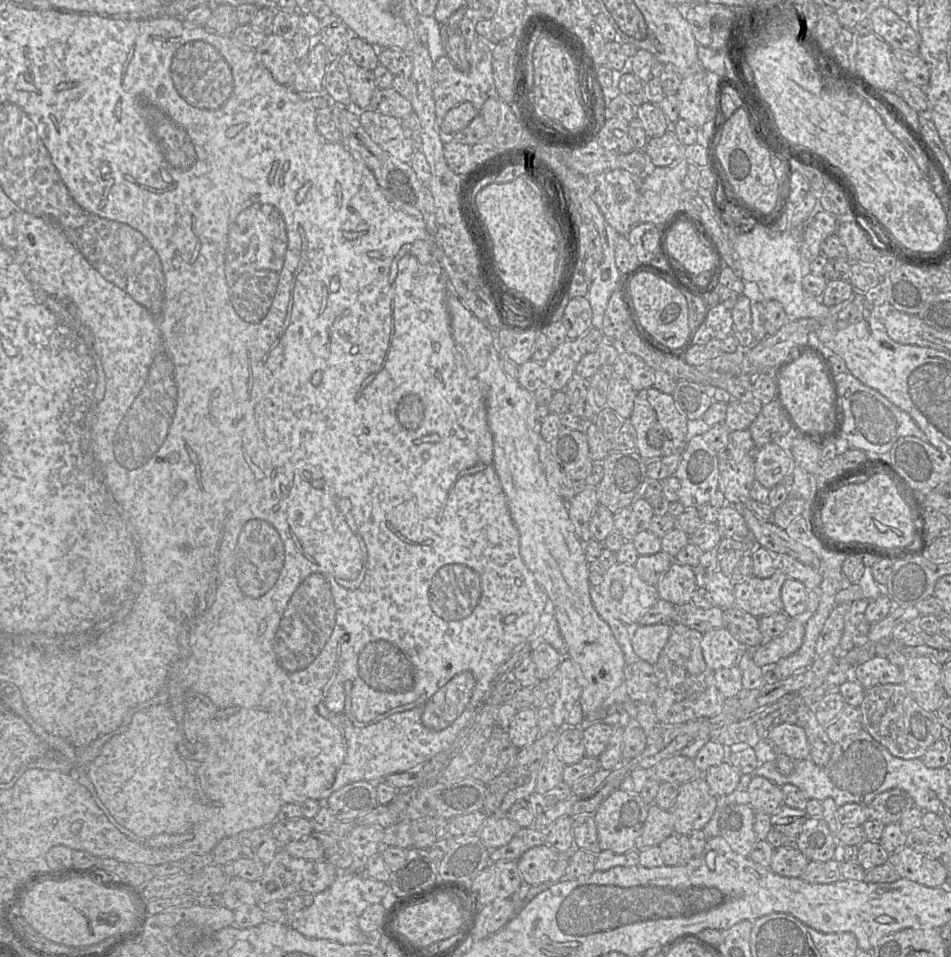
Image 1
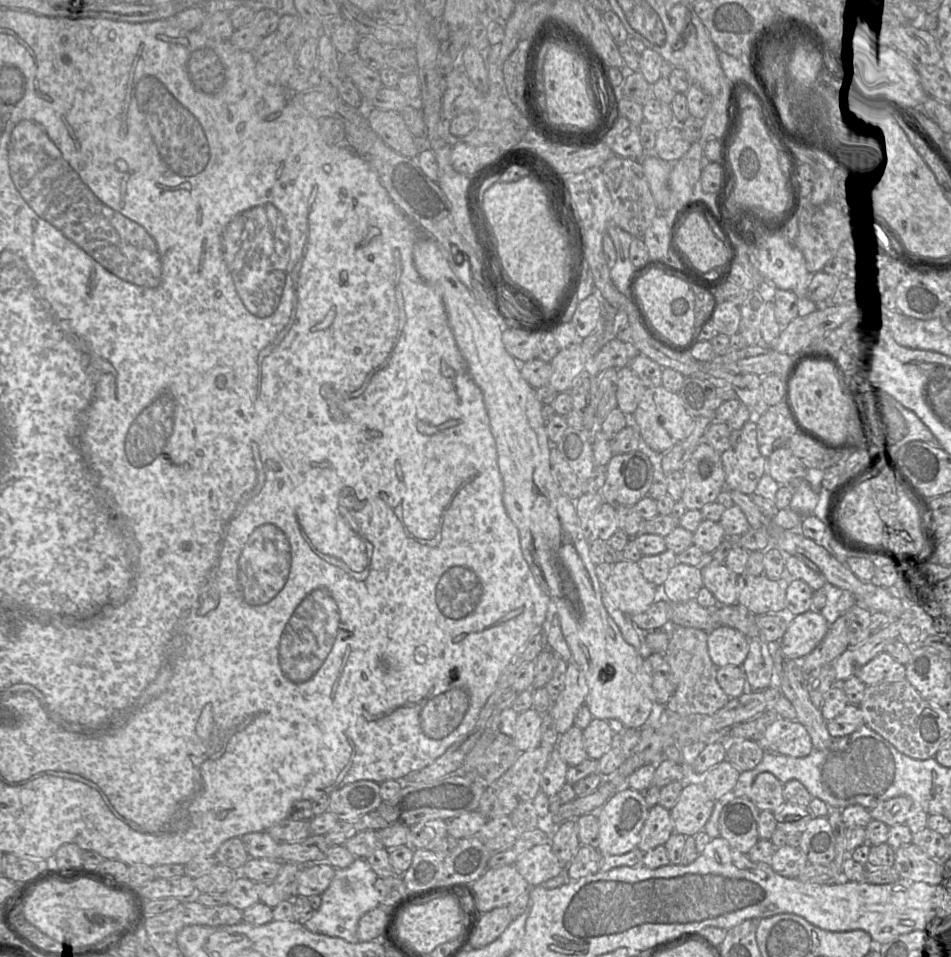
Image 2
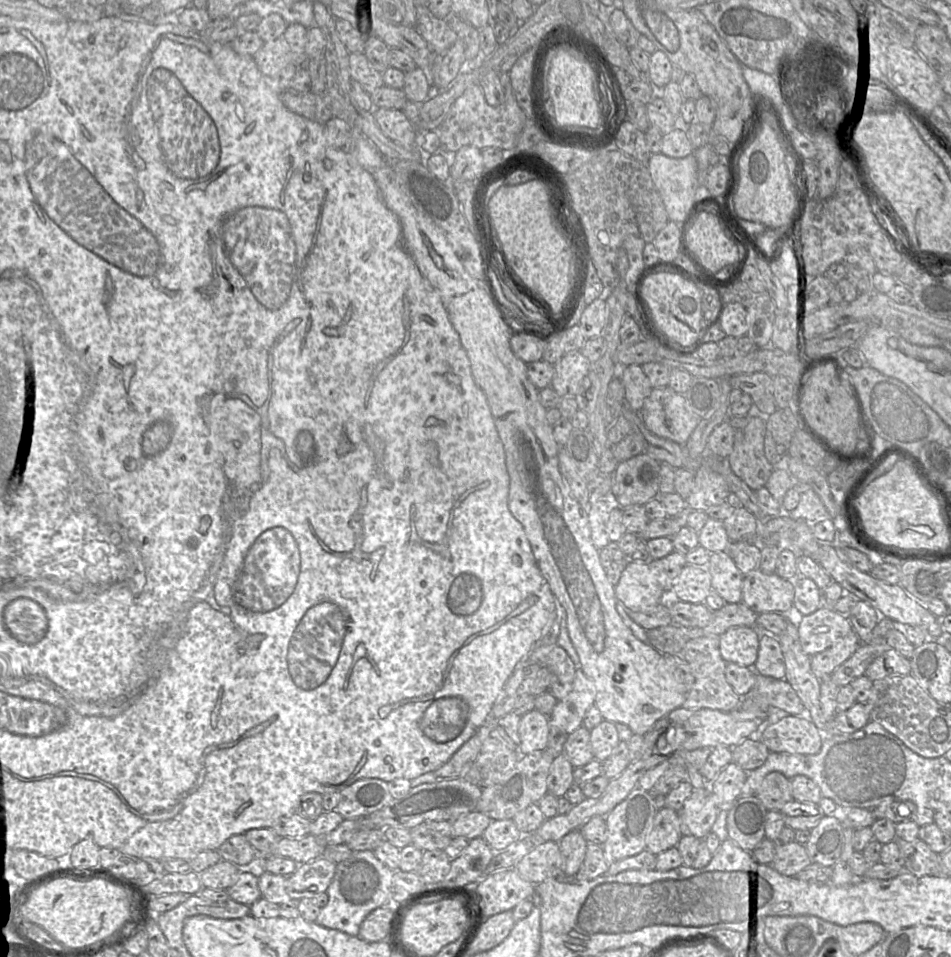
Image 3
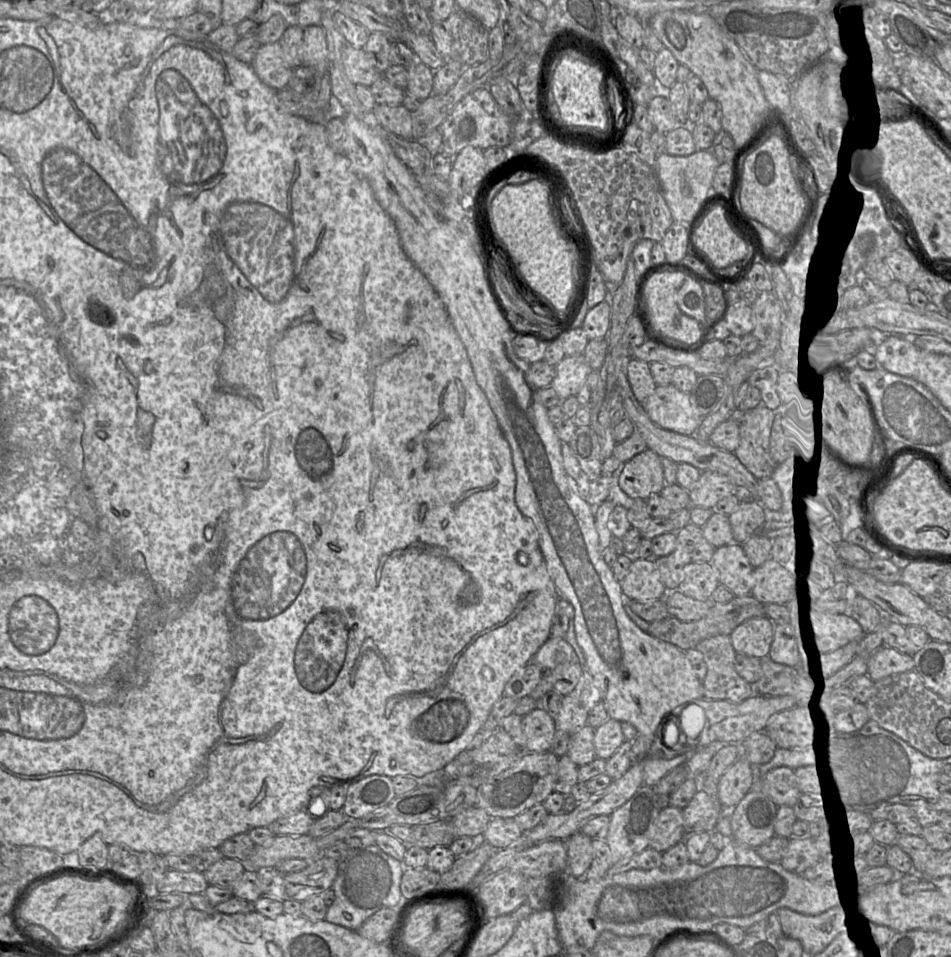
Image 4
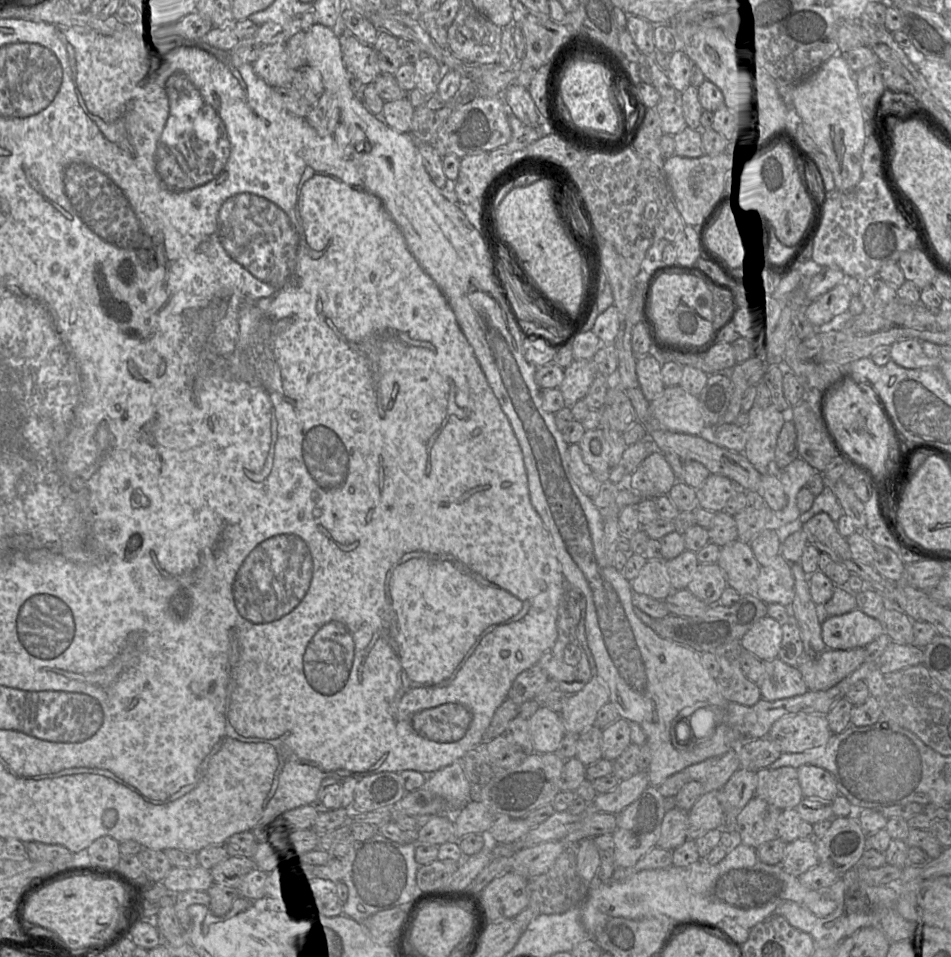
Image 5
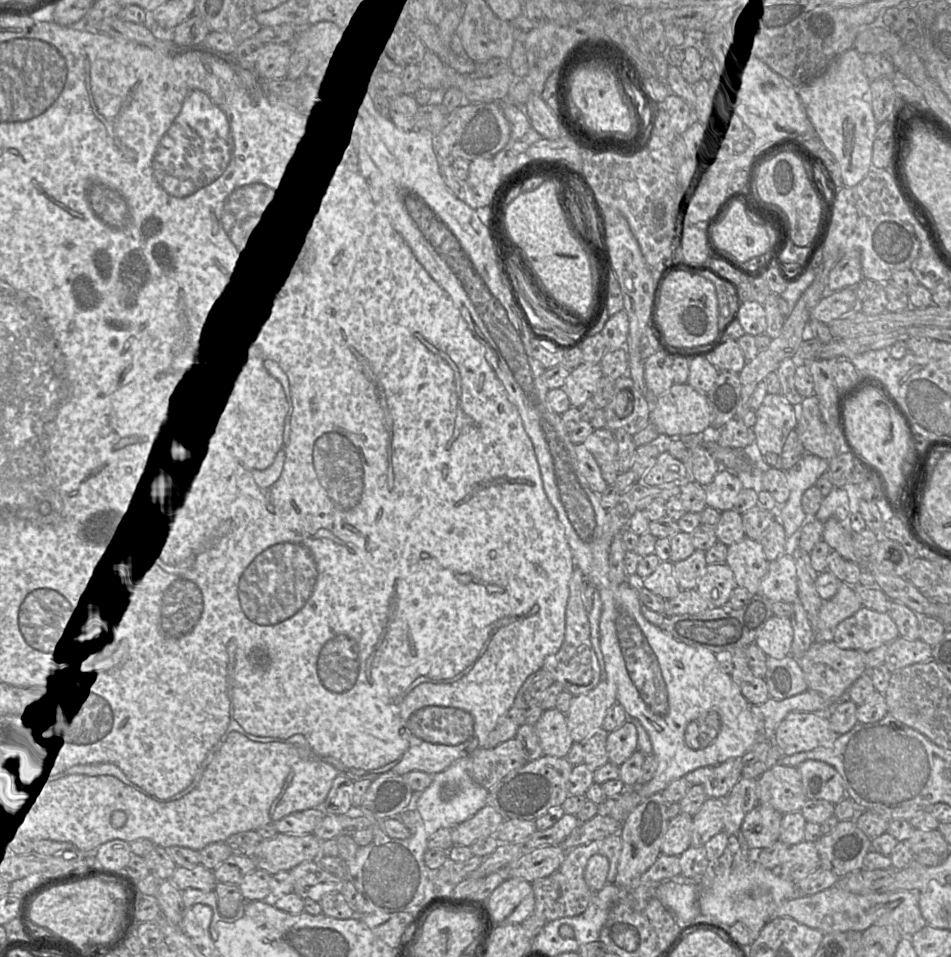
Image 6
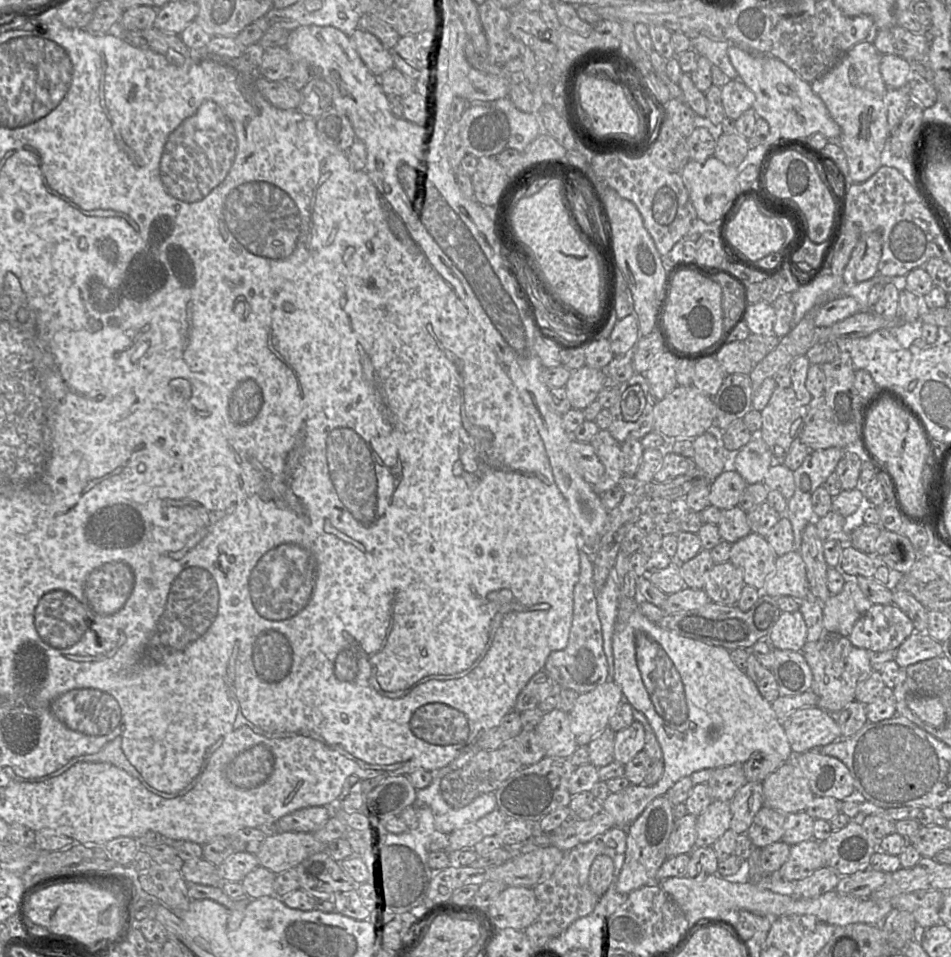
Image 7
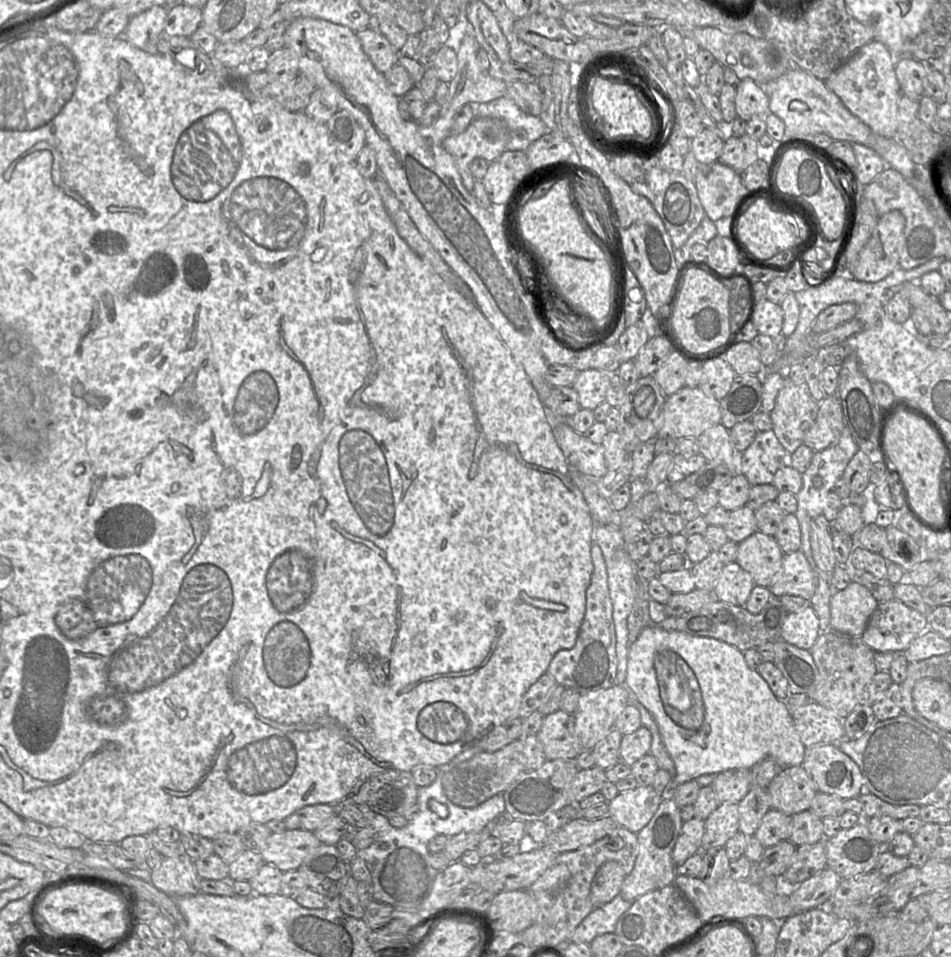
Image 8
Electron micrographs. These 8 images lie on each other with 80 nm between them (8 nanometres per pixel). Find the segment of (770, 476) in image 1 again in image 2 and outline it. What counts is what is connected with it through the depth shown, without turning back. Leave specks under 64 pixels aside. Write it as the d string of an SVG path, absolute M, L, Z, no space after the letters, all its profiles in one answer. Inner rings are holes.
M787 447L774 450L766 458L766 473L780 485L792 479L803 479L810 483L816 493L821 492L820 473L809 471Z

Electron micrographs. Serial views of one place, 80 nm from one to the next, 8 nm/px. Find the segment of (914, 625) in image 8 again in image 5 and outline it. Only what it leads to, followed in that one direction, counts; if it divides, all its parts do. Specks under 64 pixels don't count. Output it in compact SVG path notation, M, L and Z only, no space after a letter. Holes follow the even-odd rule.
M859 609L822 620L821 634L826 648L848 650L865 648L884 634L882 623Z

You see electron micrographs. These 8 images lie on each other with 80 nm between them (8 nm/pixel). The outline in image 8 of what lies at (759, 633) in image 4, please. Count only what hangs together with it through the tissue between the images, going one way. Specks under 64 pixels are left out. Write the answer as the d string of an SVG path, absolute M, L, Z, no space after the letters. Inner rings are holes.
M807 604L801 611L788 613L779 638L796 647L810 650L821 632L818 617L810 604Z

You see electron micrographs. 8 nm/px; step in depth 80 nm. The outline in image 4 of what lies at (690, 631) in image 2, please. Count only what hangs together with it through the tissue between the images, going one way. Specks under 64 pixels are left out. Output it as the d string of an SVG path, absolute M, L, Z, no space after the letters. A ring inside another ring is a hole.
M714 636L707 638L694 648L701 652L707 666L703 680L703 698L699 700L720 700L741 703L755 694L754 686L743 679L735 669L735 651L729 636Z

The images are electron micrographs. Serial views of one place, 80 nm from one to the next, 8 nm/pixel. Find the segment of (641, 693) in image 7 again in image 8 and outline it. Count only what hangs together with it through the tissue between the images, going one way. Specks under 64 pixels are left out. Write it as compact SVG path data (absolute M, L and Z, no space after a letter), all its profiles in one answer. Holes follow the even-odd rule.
M651 624L645 627L635 641L630 645L627 659L627 679L625 686L633 694L636 701L643 705L654 717L665 748L675 764L673 787L686 781L695 780L703 774L718 774L720 772L735 769L748 768L765 758L772 758L782 766L801 766L806 746L794 726L791 709L785 700L778 699L767 682L755 670L751 669L744 658L744 652L723 641L702 636L692 636L679 631L667 631L657 625ZM637 786L634 789L621 791L609 801L608 815L613 817L619 826L638 833L644 828L657 811L663 796L658 794L652 786Z

